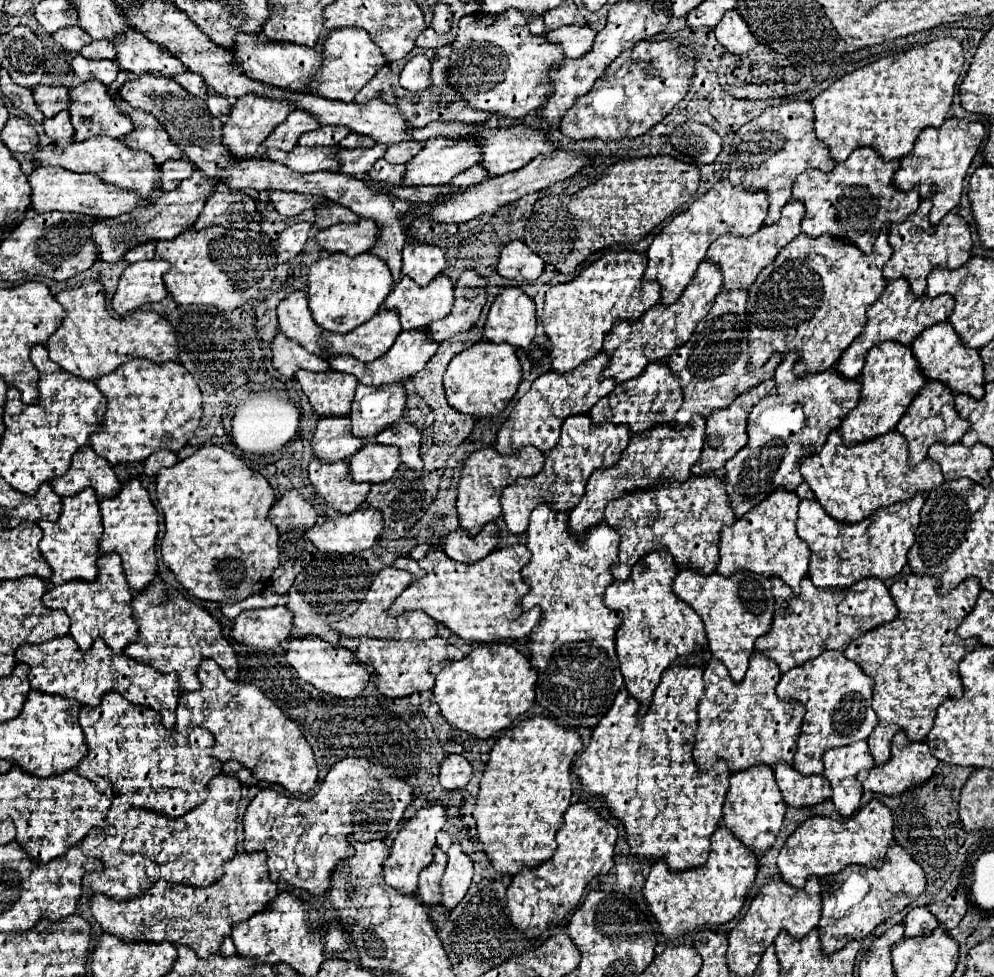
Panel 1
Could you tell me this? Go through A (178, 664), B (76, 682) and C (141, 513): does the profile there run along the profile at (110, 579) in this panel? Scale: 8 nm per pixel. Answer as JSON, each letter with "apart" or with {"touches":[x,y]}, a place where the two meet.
{"A":{"touches":[135,623]},"B":{"touches":[93,643]},"C":{"touches":[123,568]}}

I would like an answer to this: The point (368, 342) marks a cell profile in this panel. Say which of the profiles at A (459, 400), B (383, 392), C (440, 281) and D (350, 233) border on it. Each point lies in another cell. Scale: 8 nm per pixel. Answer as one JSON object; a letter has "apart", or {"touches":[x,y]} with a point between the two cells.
{"A":"apart","B":"apart","C":{"touches":[398,316]},"D":"apart"}

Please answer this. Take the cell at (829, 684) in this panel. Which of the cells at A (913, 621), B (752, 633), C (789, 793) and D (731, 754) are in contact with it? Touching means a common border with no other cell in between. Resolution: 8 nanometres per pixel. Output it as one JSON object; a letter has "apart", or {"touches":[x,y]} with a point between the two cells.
{"A":{"touches":[871,692]},"B":"apart","C":{"touches":[804,775]},"D":{"touches":[802,717]}}

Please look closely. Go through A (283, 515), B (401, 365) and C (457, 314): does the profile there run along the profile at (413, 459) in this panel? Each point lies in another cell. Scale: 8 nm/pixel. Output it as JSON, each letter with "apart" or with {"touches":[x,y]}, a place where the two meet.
{"A":"apart","B":"apart","C":"apart"}

